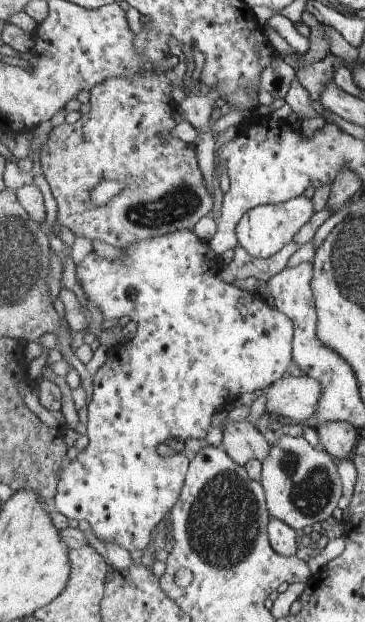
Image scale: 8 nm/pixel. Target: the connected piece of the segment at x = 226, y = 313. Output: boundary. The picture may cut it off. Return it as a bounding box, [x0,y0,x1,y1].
[51,229,295,552]

